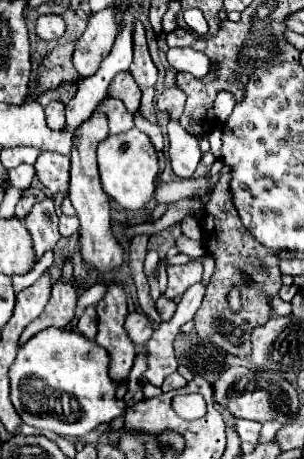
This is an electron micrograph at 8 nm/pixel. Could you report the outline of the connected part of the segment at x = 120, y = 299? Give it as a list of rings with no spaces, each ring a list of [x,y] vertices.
[[[110,284],[106,296],[96,304],[98,310],[98,336],[96,344],[110,354],[110,378],[124,384],[136,358],[136,346],[124,328],[126,296],[120,284]]]

